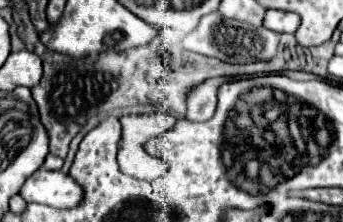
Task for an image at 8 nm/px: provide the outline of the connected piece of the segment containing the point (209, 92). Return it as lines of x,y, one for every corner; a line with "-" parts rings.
211,78
199,84
187,98
187,118
191,122
207,122
215,114
217,106
217,92
225,78

